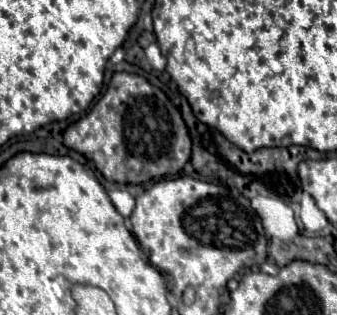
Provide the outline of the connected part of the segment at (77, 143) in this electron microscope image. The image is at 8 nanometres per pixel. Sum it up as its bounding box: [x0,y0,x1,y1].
[63,71,191,185]

